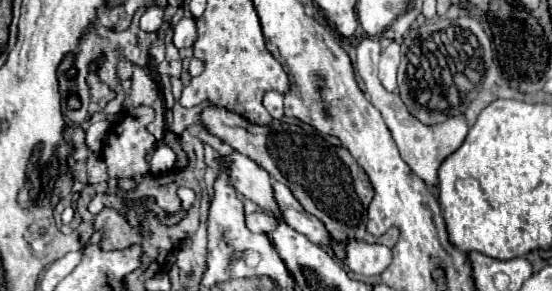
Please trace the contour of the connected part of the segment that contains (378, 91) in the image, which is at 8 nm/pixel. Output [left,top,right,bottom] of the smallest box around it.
[356,43,468,187]

